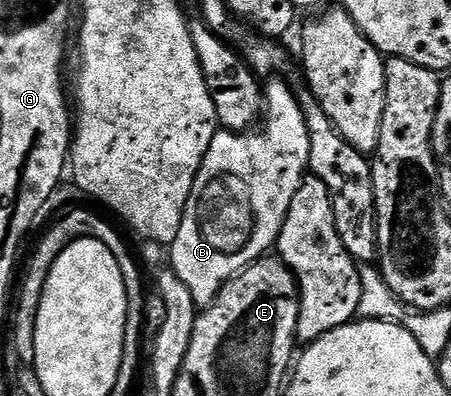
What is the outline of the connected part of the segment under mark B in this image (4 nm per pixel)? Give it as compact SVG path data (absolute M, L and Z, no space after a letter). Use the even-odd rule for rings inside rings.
M280 78L269 79L262 88L264 102L260 132L217 131L194 178L194 186L182 214L182 226L178 226L178 238L174 238L170 245L171 271L182 278L182 283L186 285L186 290L190 290L198 306L212 304L226 281L234 279L248 265L273 251L286 222L290 202L294 202L294 194L298 194L298 186L309 171L310 134L306 130L300 101L297 93L288 89L286 81L276 79Z

